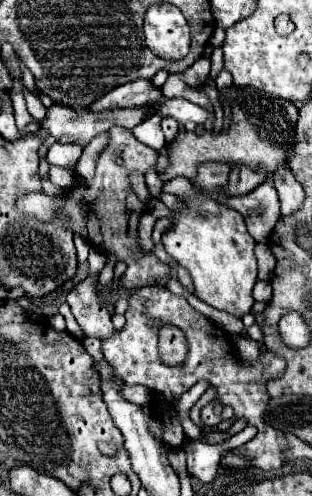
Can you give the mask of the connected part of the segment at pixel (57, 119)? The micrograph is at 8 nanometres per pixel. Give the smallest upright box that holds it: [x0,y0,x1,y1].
[40,104,144,146]

